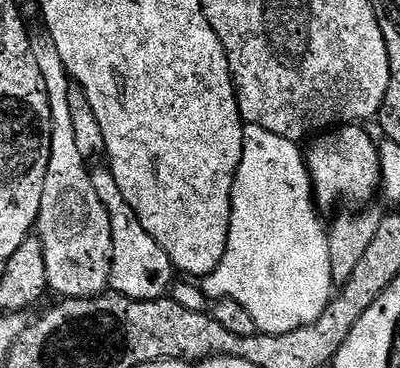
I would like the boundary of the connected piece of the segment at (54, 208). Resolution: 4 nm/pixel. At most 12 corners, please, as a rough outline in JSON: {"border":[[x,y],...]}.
{"border":[[31,33],[52,108],[36,237],[59,299],[107,293],[112,224],[68,108],[70,73]]}

